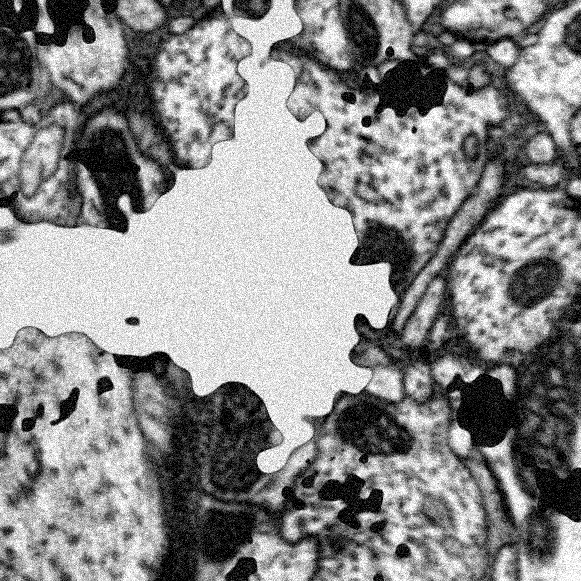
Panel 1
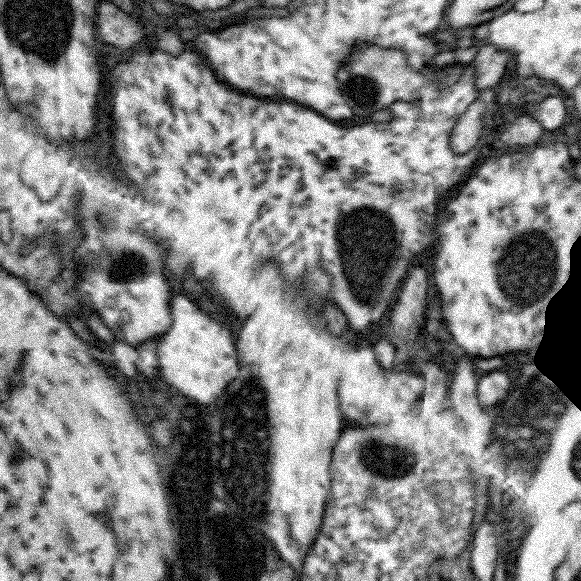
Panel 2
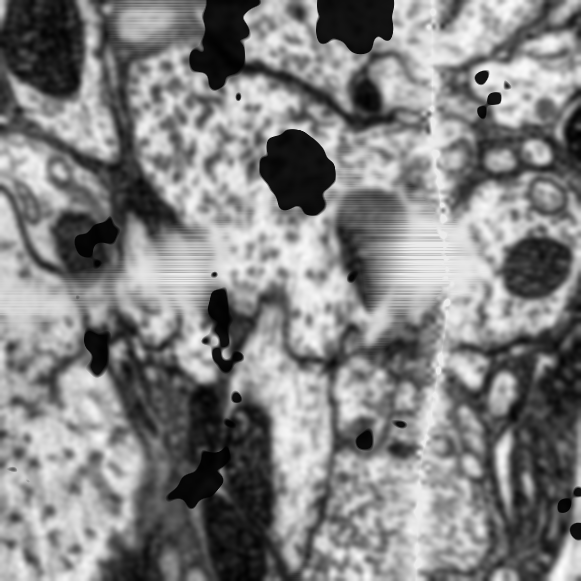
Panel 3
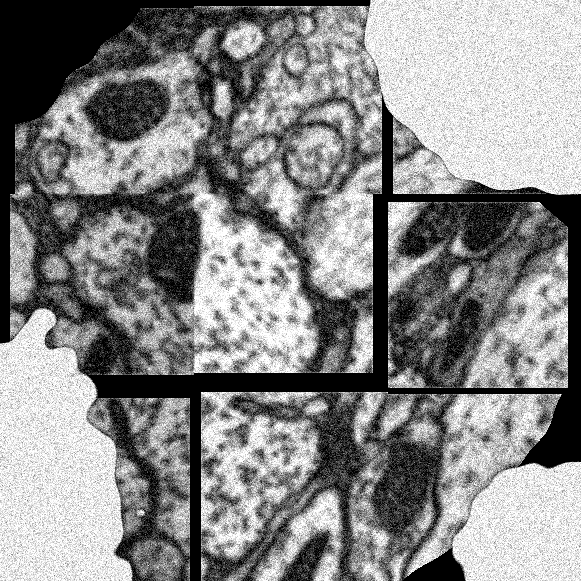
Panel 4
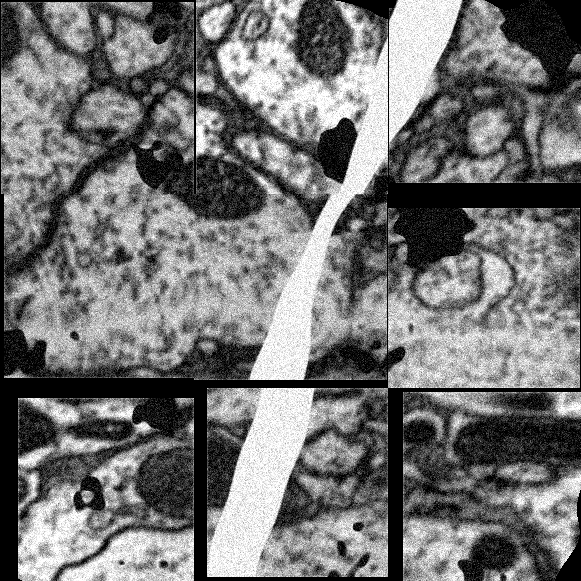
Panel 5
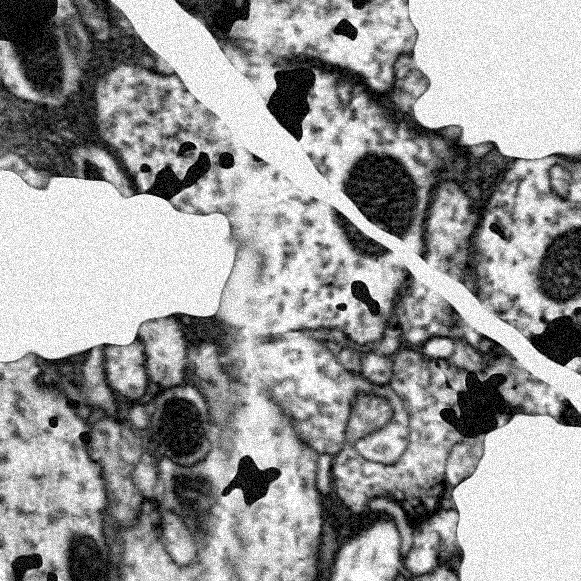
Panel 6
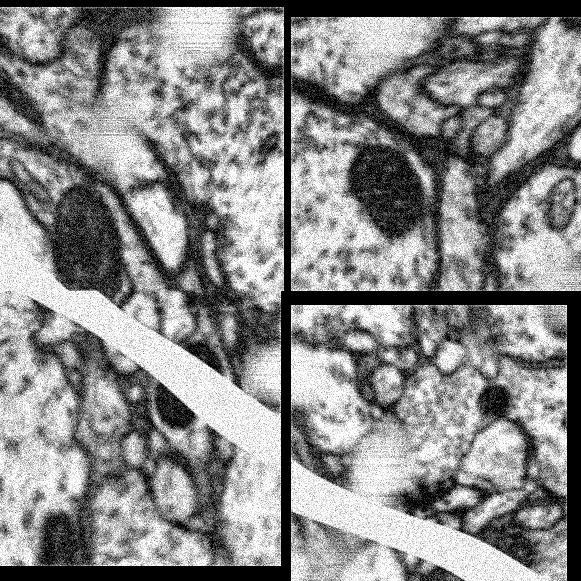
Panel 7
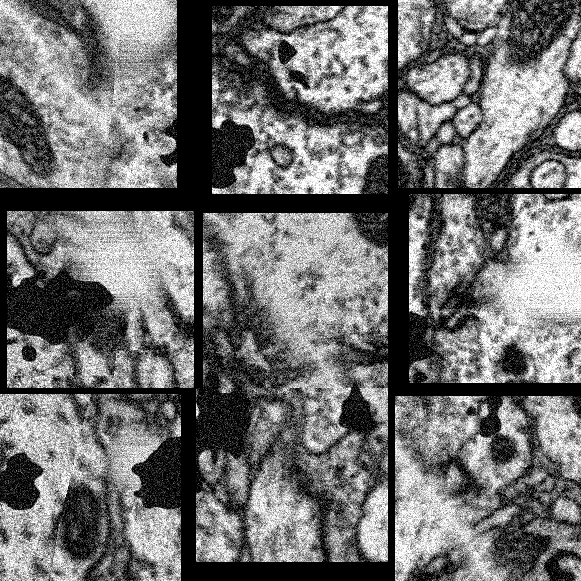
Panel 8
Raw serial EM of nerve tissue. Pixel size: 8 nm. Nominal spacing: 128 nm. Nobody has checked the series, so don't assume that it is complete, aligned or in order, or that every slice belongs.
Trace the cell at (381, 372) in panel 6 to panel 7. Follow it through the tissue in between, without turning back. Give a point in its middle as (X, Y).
(388, 384)

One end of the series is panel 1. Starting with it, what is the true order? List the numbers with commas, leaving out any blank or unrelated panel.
1, 2, 3, 4, 5, 6, 7, 8

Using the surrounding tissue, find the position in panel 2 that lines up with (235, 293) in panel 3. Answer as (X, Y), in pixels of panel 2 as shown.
(238, 306)

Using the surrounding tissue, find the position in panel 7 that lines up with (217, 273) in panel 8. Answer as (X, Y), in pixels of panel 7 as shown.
(202, 255)

